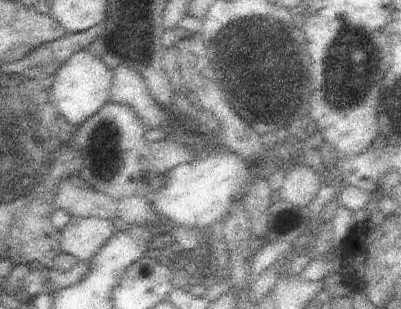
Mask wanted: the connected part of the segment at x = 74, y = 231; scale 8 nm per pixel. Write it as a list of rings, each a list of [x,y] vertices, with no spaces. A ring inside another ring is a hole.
[[[73,217],[59,233],[61,252],[78,261],[92,261],[117,229],[113,224],[99,217]]]

